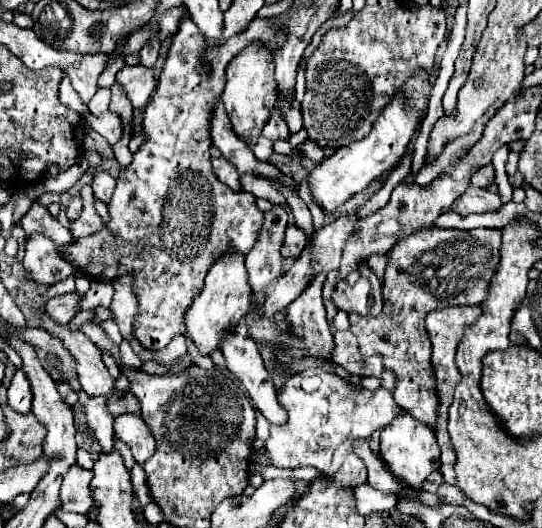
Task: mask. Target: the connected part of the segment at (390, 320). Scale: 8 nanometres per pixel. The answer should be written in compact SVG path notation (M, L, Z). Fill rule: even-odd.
M425 228L413 232L395 242L387 252L389 262L383 276L381 314L359 316L357 312L349 312L351 332L359 340L361 354L383 356L385 370L391 370L397 376L397 386L393 390L395 404L423 424L435 426L437 422L437 394L433 396L433 372L429 362L431 342L425 334L425 316L449 306L481 304L481 298L485 298L485 286L495 270L491 258L493 244L501 244L501 230ZM485 244L489 248L481 248Z

